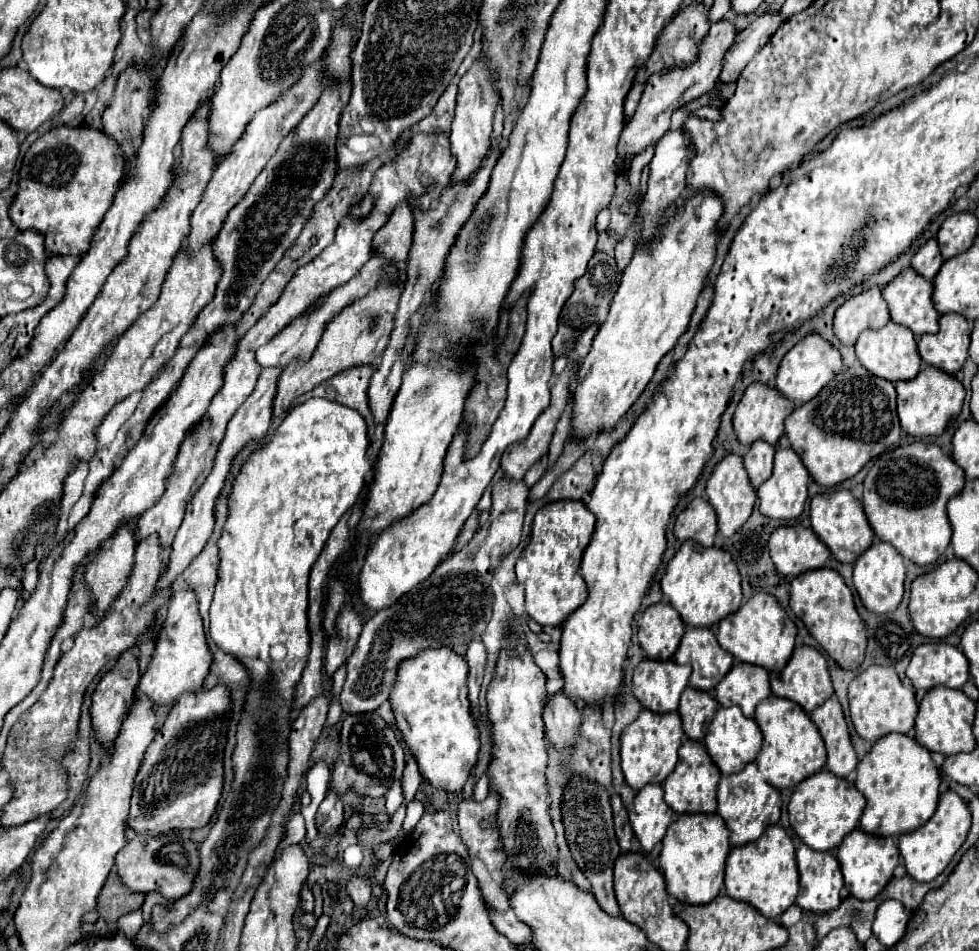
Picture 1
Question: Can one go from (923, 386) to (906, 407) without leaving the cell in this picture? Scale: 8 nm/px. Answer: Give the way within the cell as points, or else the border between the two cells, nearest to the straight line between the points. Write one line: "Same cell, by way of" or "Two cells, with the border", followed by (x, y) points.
Same cell, by way of (917, 397)

